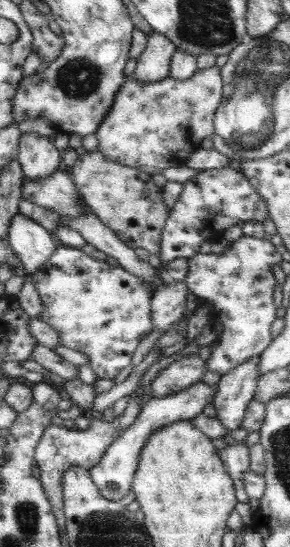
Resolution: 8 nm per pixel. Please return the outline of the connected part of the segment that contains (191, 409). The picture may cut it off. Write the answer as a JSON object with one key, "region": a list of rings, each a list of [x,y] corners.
{"region":[[[197,381],[197,383],[193,383],[193,386],[187,387],[183,391],[177,391],[175,395],[153,397],[147,400],[143,404],[139,419],[113,442],[113,445],[107,450],[102,463],[91,468],[93,479],[101,486],[103,494],[112,500],[121,501],[121,499],[125,499],[133,491],[133,483],[137,479],[136,473],[139,471],[142,461],[143,449],[147,447],[150,437],[153,437],[159,429],[165,429],[165,427],[169,427],[169,425],[177,423],[177,421],[188,421],[201,414],[205,405],[213,405],[215,392],[217,392],[217,387],[207,385],[203,381]]]}

